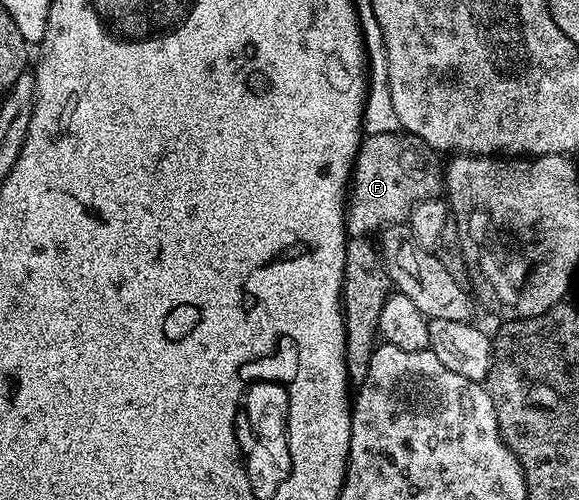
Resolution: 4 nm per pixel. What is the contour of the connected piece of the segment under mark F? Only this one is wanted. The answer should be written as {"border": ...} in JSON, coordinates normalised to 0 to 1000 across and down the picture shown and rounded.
{"border":[[[641,266],[627,272],[601,372],[596,458],[604,474],[630,474],[706,436],[722,402],[758,392],[767,378],[767,330],[758,308],[710,266]]]}

